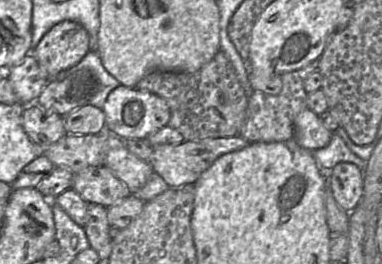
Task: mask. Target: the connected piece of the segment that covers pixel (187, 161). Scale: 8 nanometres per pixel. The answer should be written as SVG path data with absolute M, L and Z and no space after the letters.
M240 136L184 141L178 145L158 145L153 146L153 153L148 162L153 171L159 174L170 188L179 188L194 185L201 174L221 155L243 149L248 145L249 142Z

